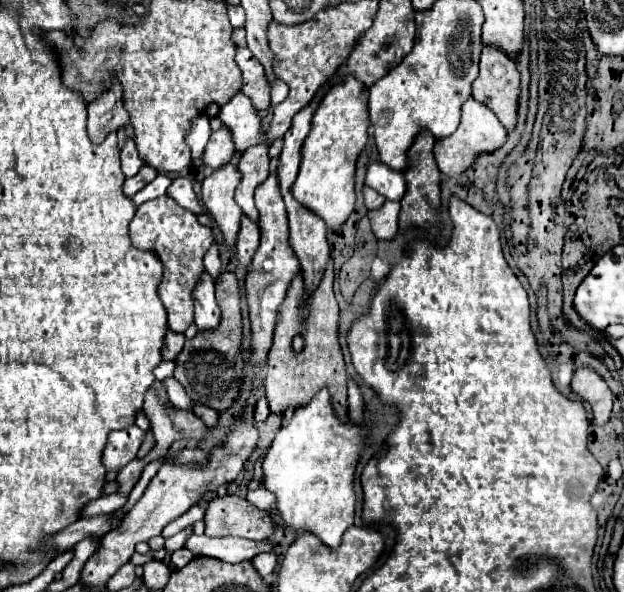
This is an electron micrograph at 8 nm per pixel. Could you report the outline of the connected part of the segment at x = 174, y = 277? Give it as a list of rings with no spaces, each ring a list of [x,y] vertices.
[[[160,196],[138,206],[138,214],[130,222],[130,238],[136,248],[152,250],[160,258],[164,278],[158,294],[166,306],[170,330],[184,334],[194,322],[194,298],[190,298],[190,290],[194,290],[194,282],[198,282],[198,274],[204,270],[202,258],[214,240],[212,230],[202,226],[192,212],[178,206],[174,198]]]

